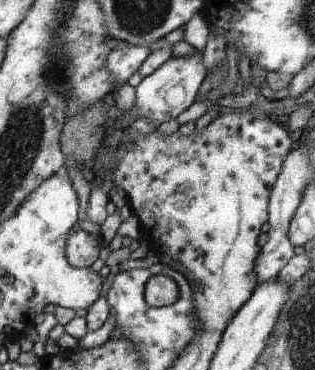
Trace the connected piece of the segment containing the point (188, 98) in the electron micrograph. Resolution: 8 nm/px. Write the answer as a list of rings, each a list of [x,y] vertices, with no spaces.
[[[194,49],[194,53],[186,57],[173,57],[153,74],[145,77],[135,88],[135,103],[139,116],[161,122],[173,120],[182,115],[197,100],[201,92],[201,84],[208,77],[207,68],[203,64],[203,53]]]

